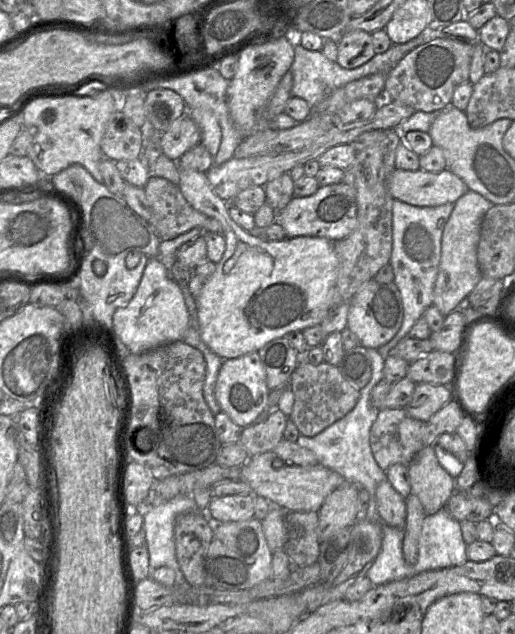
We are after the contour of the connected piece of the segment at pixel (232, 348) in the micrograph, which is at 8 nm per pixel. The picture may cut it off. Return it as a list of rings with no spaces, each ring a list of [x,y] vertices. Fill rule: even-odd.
[[[180,169],[179,174],[178,186],[185,199],[194,209],[219,222],[226,241],[226,249],[216,263],[215,272],[206,279],[198,296],[194,297],[197,304],[197,326],[202,341],[222,359],[231,359],[257,352],[268,342],[292,331],[303,331],[319,325],[332,308],[339,270],[334,241],[310,236],[278,241],[261,240],[231,219],[228,213],[229,204],[213,191],[206,173]]]

